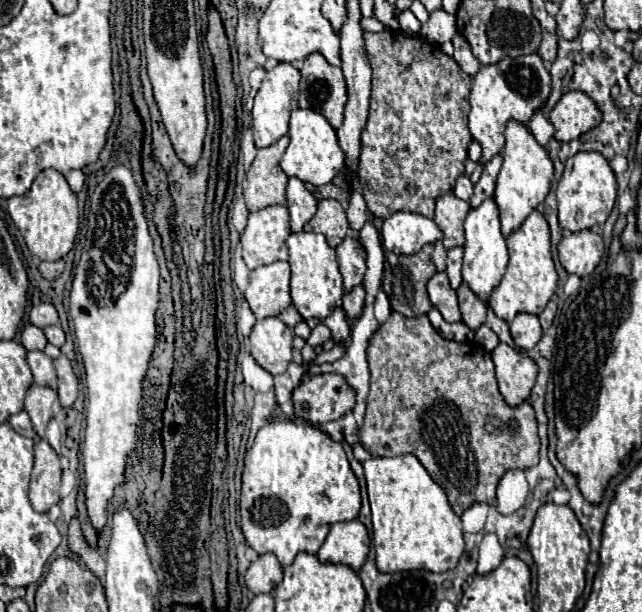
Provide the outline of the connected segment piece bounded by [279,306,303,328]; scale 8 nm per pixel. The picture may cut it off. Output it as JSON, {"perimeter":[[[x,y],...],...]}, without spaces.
{"perimeter":[[[289,306],[285,312],[279,314],[279,320],[285,322],[289,328],[293,328],[293,326],[295,326],[299,320],[303,320],[303,318],[301,318],[301,314],[295,310],[295,306]]]}

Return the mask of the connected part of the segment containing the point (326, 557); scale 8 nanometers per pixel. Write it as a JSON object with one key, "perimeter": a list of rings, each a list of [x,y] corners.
{"perimeter":[[[359,520],[337,522],[331,526],[331,532],[325,538],[321,550],[317,552],[317,558],[321,562],[343,564],[359,572],[367,558],[369,544],[369,532]]]}

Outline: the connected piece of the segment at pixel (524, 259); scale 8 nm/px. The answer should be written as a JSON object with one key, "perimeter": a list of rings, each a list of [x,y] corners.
{"perimeter":[[[533,210],[525,218],[521,228],[507,238],[507,248],[509,248],[507,272],[501,284],[493,290],[489,306],[505,322],[511,322],[513,316],[521,312],[539,316],[557,290],[557,272],[551,260],[551,244],[549,244],[549,224],[543,218],[543,214]]]}

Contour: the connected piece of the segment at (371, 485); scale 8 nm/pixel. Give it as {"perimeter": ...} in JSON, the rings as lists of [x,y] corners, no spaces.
{"perimeter":[[[413,454],[371,458],[363,462],[371,502],[372,544],[381,572],[429,570],[445,572],[457,566],[465,544],[461,518],[449,506],[445,492],[431,480]]]}

